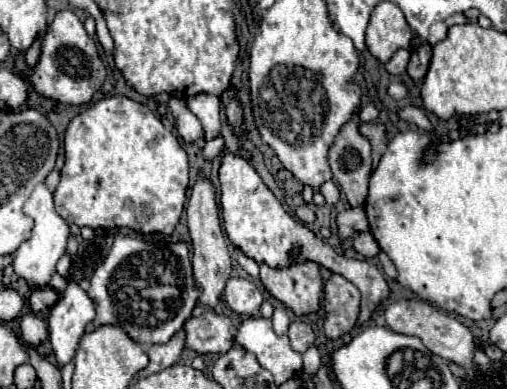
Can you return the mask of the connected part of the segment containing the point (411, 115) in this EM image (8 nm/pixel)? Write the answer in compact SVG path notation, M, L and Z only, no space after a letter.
M407 105L407 107L401 107L397 113L399 113L399 117L401 117L401 119L405 119L407 123L413 123L413 125L417 125L419 129L427 129L427 131L433 131L433 127L431 127L429 119L425 117L425 113L423 113L419 107Z

